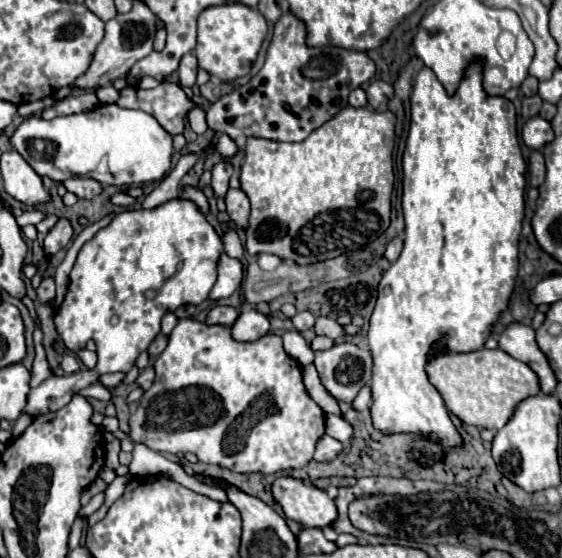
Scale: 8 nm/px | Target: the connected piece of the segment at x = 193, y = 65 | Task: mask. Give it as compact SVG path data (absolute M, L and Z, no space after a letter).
M192 53L184 55L178 65L178 75L180 75L180 85L182 87L192 87L196 83L196 73L198 73L198 63Z

